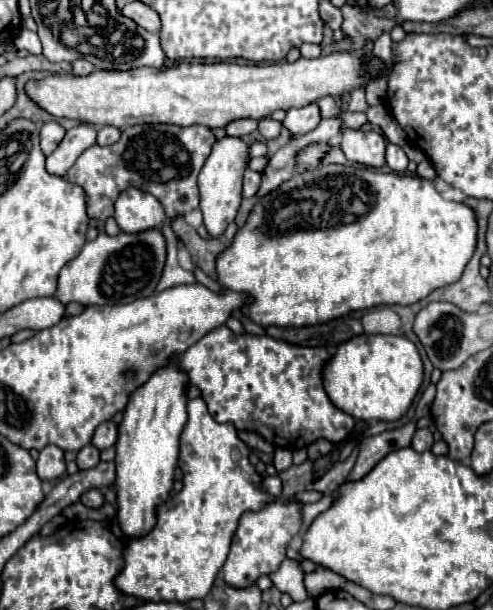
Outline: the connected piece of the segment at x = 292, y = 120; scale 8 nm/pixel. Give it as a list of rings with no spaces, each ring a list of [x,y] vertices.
[[[308,103],[308,105],[300,107],[300,109],[298,107],[296,109],[288,109],[286,119],[282,123],[294,135],[304,135],[304,133],[310,133],[312,129],[316,129],[320,121],[322,121],[320,107],[316,103]]]

